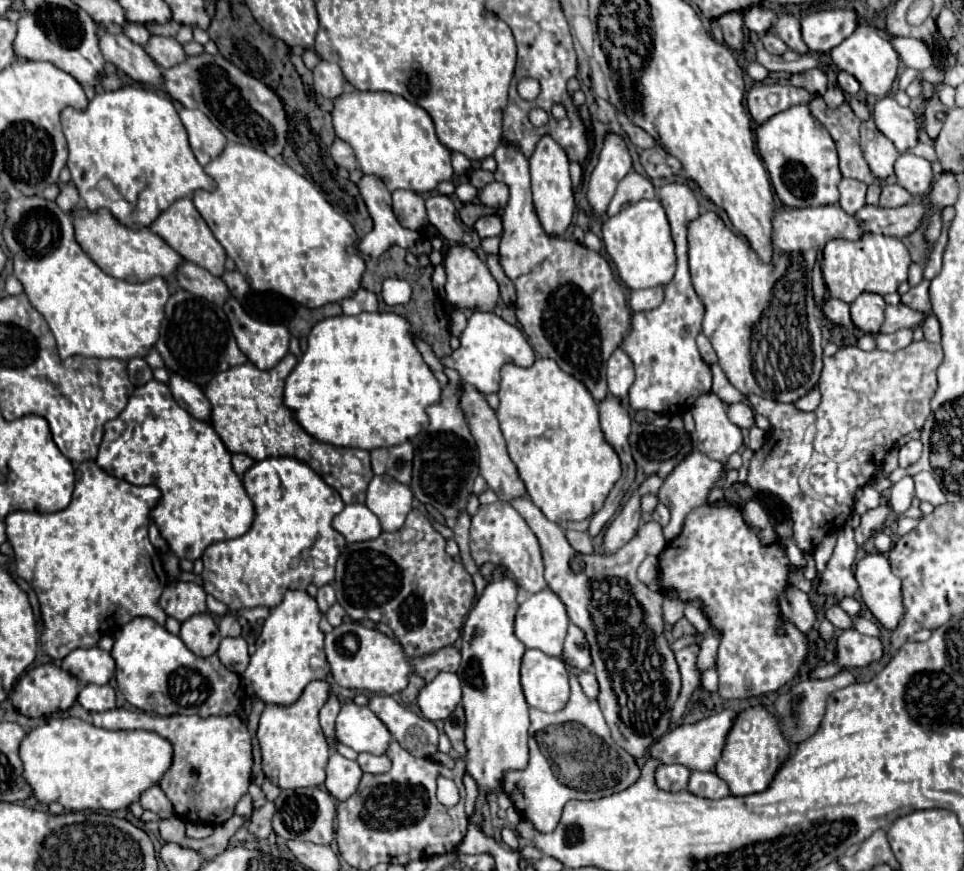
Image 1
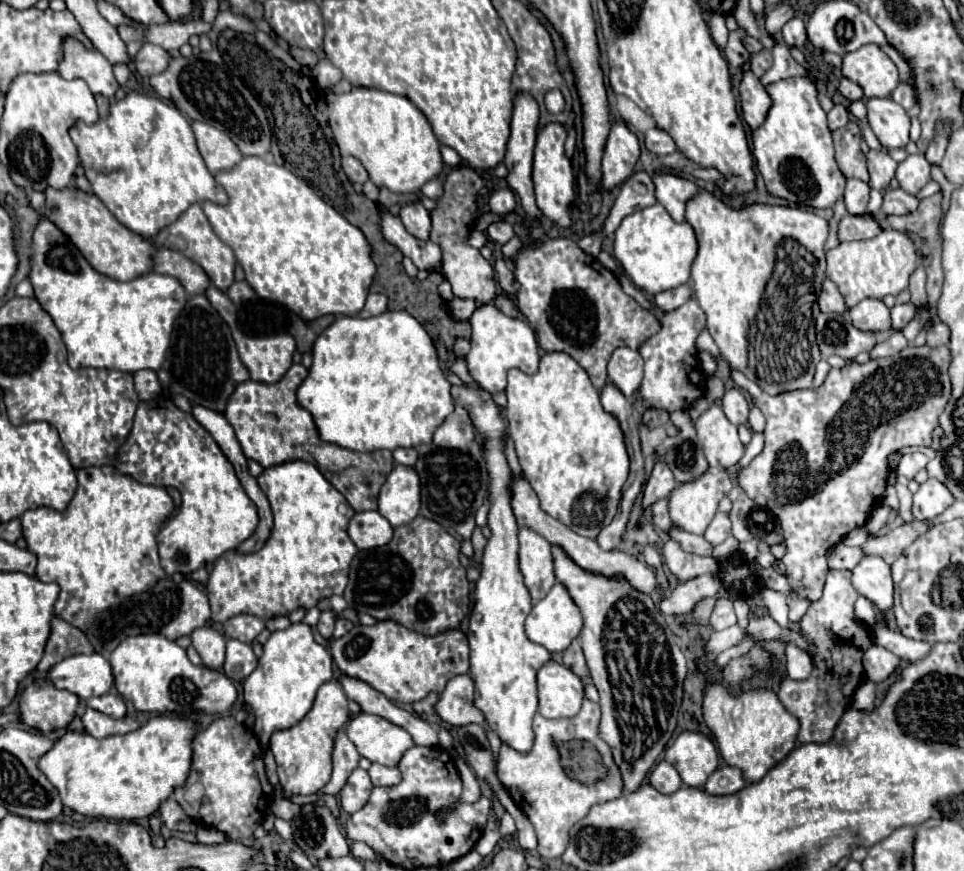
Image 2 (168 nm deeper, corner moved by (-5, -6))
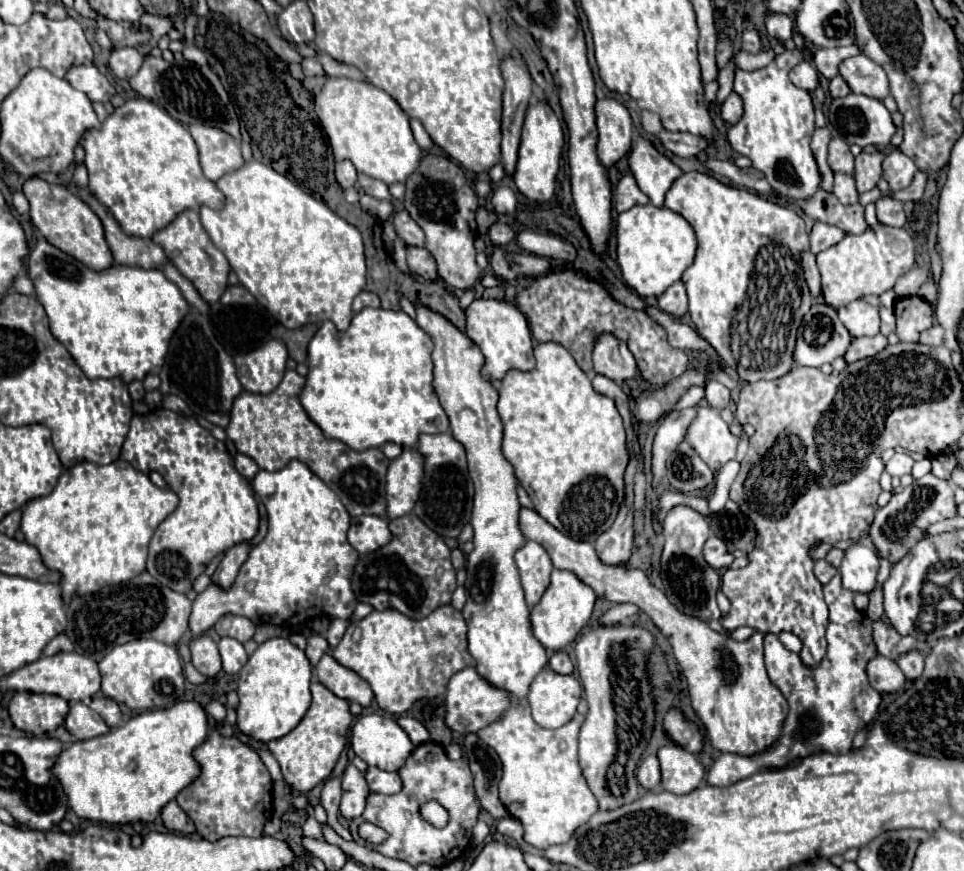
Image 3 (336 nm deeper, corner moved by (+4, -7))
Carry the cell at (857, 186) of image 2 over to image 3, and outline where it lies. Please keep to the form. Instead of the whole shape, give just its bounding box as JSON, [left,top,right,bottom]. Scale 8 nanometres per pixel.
[833,172,857,204]

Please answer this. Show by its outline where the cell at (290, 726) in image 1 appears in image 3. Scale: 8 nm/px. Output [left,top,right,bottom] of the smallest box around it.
[267,682,353,794]

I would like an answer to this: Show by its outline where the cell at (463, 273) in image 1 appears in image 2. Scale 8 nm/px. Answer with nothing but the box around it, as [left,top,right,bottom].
[430,165,496,305]

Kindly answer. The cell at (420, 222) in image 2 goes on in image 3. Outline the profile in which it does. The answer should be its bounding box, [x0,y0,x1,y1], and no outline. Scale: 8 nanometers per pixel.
[393,210,425,246]

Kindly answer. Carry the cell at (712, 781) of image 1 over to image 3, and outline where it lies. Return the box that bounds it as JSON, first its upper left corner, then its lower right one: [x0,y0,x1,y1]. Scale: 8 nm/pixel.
[707,574,881,786]

